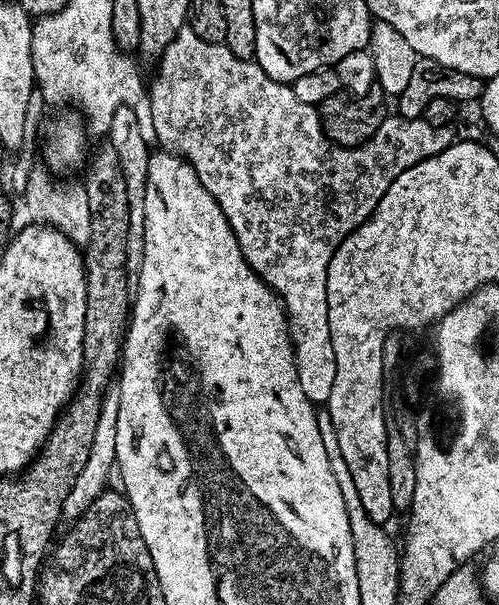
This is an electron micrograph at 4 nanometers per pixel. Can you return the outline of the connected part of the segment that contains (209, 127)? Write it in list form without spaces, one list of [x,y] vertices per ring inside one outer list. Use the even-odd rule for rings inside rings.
[[[189,26],[182,27],[176,34],[176,38],[172,42],[168,42],[168,46],[162,51],[157,64],[158,77],[155,78],[154,85],[151,83],[148,88],[148,117],[150,116],[150,124],[154,127],[159,142],[162,143],[159,145],[163,149],[173,150],[183,160],[188,161],[192,170],[196,170],[200,182],[204,182],[204,186],[212,194],[212,198],[216,198],[220,210],[224,210],[224,218],[228,218],[228,226],[232,226],[232,230],[236,234],[236,242],[240,246],[248,266],[273,290],[278,299],[281,300],[282,307],[286,310],[286,321],[290,323],[290,342],[294,345],[294,361],[298,367],[298,381],[300,382],[300,390],[304,390],[304,398],[308,398],[316,406],[329,405],[332,386],[336,386],[336,350],[328,326],[328,294],[326,293],[328,262],[332,262],[332,254],[338,249],[340,242],[344,242],[344,238],[348,238],[348,234],[356,231],[370,217],[372,198],[383,196],[390,183],[404,169],[412,167],[416,162],[424,162],[428,158],[440,154],[450,144],[455,143],[455,129],[453,127],[431,128],[421,117],[406,119],[403,116],[391,114],[390,117],[382,118],[379,121],[376,134],[372,134],[372,138],[368,138],[365,144],[357,144],[354,148],[336,146],[324,134],[317,107],[313,104],[300,102],[300,98],[296,98],[291,85],[281,84],[268,78],[268,74],[264,74],[264,70],[258,63],[254,60],[236,58],[236,54],[232,54],[232,50],[228,50],[225,44],[204,42],[204,38],[196,35]]]

